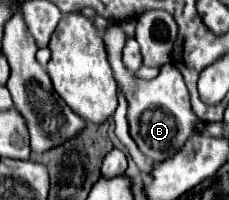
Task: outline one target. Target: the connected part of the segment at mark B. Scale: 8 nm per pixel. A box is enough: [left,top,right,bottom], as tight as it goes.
[103,26,201,162]

